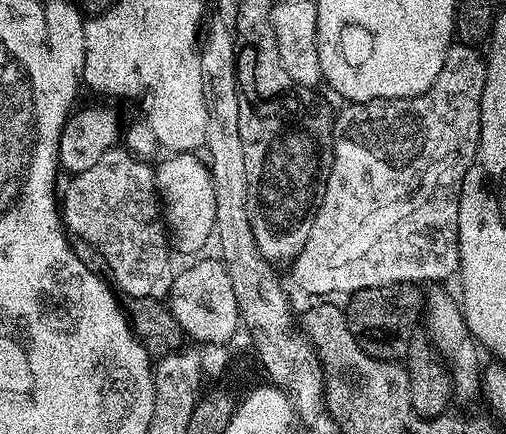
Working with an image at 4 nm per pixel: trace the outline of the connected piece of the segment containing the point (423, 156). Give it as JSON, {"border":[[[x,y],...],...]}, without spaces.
{"border":[[[454,42],[449,45],[447,58],[443,62],[443,70],[439,70],[439,78],[423,94],[411,96],[407,100],[372,100],[362,104],[352,102],[344,105],[342,112],[336,113],[333,122],[333,169],[325,183],[325,193],[321,199],[319,210],[313,219],[311,234],[307,234],[307,242],[303,242],[303,250],[291,262],[293,268],[293,280],[305,292],[317,296],[313,298],[329,298],[332,292],[345,292],[352,294],[370,288],[371,286],[387,286],[399,282],[422,282],[421,280],[433,280],[429,282],[445,282],[448,276],[458,275],[461,263],[459,262],[459,246],[461,235],[459,234],[459,198],[463,178],[467,174],[471,162],[477,153],[479,146],[479,134],[481,133],[481,99],[483,98],[483,86],[485,85],[486,57],[481,56],[472,44]]]}

